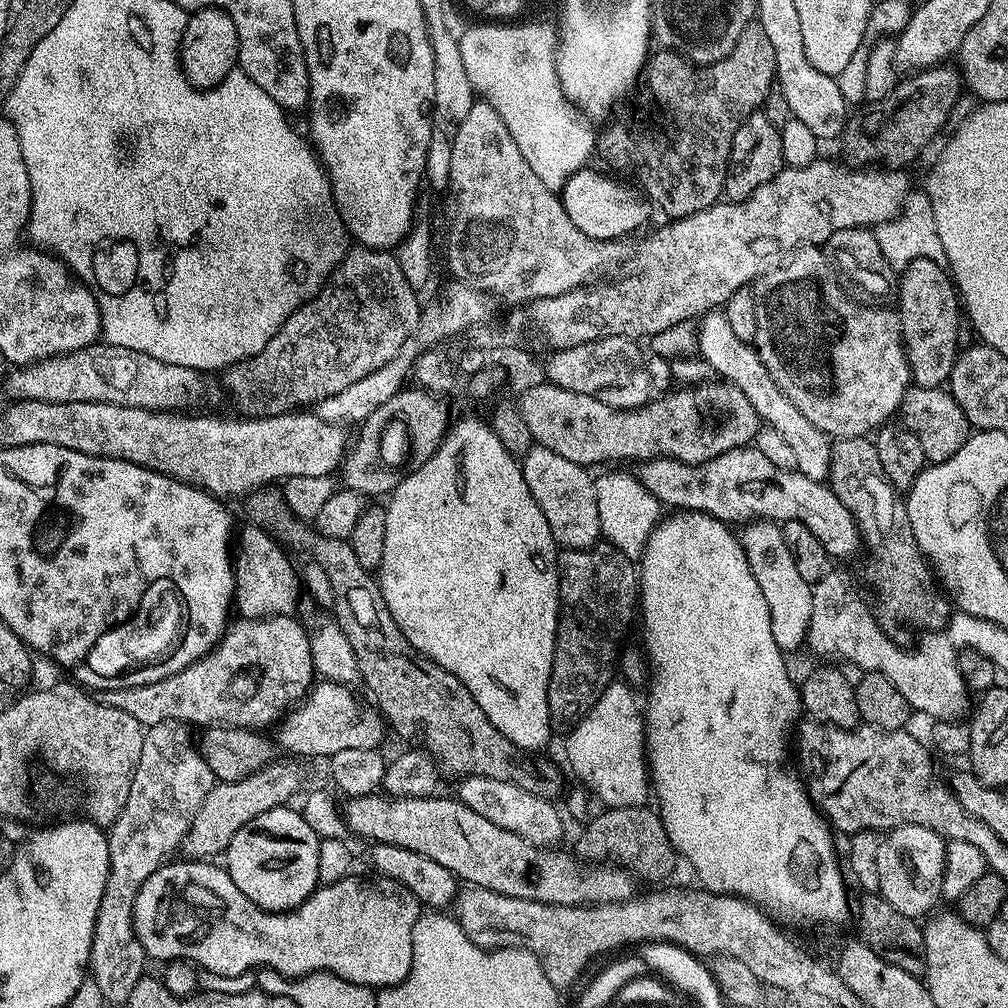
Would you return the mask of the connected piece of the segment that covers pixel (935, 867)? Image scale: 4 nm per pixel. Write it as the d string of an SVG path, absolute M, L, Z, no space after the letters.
M899 824L897 828L891 829L891 831L881 839L880 849L878 850L879 895L884 896L886 902L890 902L901 914L915 918L927 917L929 913L933 911L931 908L934 907L936 903L941 903L942 900L941 892L943 890L945 845L946 841L944 837L926 826Z

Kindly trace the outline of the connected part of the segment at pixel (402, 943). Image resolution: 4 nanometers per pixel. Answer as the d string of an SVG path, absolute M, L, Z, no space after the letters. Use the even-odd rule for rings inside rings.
M195 858L181 861L181 864L169 862L154 870L154 874L142 882L138 898L134 898L134 930L149 961L191 962L216 976L229 978L260 968L273 968L287 978L309 976L312 972L332 972L373 990L393 988L410 974L414 926L422 915L422 901L399 879L380 874L377 880L363 880L356 874L349 874L340 881L317 887L305 901L288 912L268 912L238 890L226 867Z

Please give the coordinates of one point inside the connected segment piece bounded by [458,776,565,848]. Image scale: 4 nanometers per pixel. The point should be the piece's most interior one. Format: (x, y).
(523, 812)

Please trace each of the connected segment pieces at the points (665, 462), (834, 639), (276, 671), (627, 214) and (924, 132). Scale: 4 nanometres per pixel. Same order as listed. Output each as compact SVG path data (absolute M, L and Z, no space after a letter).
M755 446L726 450L701 464L687 464L673 456L655 456L635 469L634 475L661 505L672 510L706 512L723 520L751 522L797 520L822 542L829 557L852 556L861 551L860 528L827 483L795 470L782 470Z
M825 572L822 579L812 585L812 597L814 610L810 610L807 651L817 652L820 656L841 656L841 661L856 664L864 672L877 672L890 678L913 713L933 716L933 721L955 720L963 717L967 708L969 711L970 689L962 678L958 649L943 631L925 631L916 648L895 644L880 629L881 621L873 605L870 600L868 605L867 598L860 593L859 586L848 572Z
M295 615L290 616L266 616L257 618L255 620L245 620L243 618L229 623L224 630L224 636L219 644L207 652L202 659L194 662L190 666L186 666L186 670L182 670L178 674L174 674L170 678L162 678L158 682L150 682L142 686L134 686L133 688L114 688L111 690L104 690L99 693L98 699L104 704L114 706L118 710L126 710L126 714L132 715L133 718L138 718L138 722L145 726L160 724L163 720L179 720L181 722L189 722L194 720L199 726L227 726L229 728L250 728L253 730L264 730L267 724L275 725L293 706L300 703L304 699L306 693L313 687L314 679L317 675L316 663L312 660L312 642L310 639L309 629L304 629L302 625L296 621Z
M588 166L581 168L564 183L562 199L570 222L574 222L574 226L578 226L582 234L595 240L620 240L627 232L642 227L648 220L649 201L636 188L637 193L600 172L591 172L590 169Z
M941 62L931 68L913 71L899 81L896 88L884 101L874 101L867 105L865 112L860 112L845 123L842 133L844 140L843 159L852 166L876 166L883 162L887 167L903 169L940 131L944 123L952 116L962 92L962 73L959 67Z

